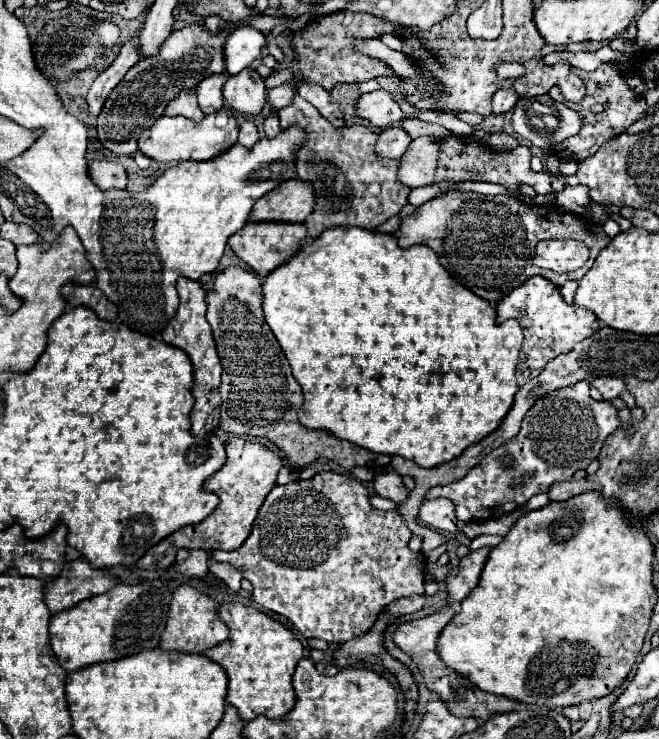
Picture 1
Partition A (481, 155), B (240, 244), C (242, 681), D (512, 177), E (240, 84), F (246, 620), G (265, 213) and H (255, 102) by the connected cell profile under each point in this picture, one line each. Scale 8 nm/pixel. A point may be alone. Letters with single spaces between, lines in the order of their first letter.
A D
B
C F
E H
G

